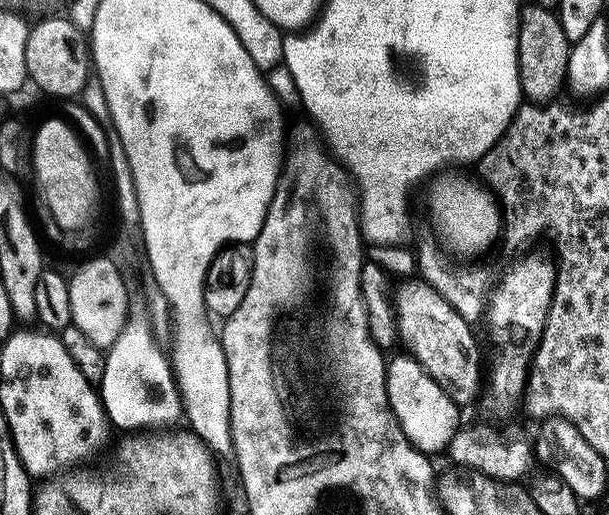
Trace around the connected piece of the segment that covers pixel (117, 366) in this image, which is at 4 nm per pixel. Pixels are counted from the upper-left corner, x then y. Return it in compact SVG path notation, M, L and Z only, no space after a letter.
M134 316L125 326L115 344L107 350L105 358L105 375L99 386L99 396L102 406L107 414L108 420L113 421L121 431L131 431L136 427L159 427L163 421L173 421L182 416L181 394L178 390L176 380L171 368L168 356L161 354L159 346L153 342L154 332L151 325L144 316Z

